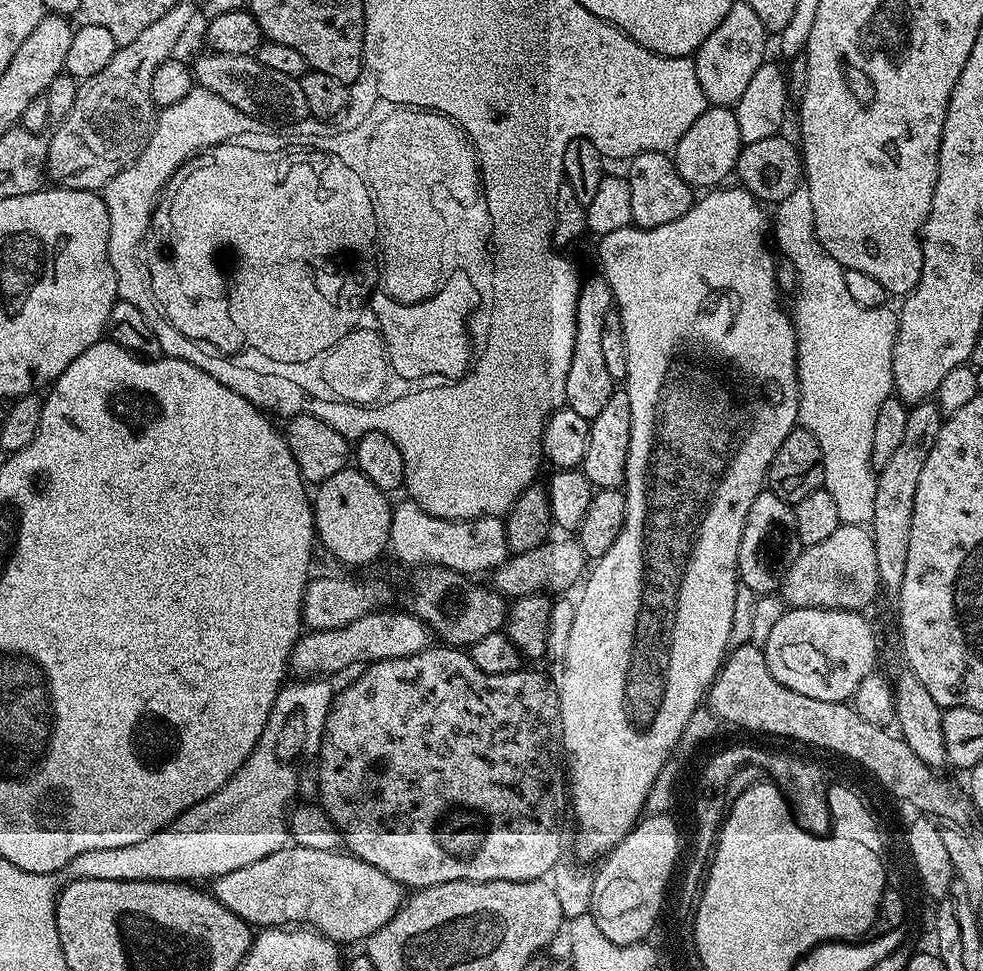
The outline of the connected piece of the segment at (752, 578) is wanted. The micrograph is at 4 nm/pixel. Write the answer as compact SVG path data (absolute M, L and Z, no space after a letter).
M767 490L760 492L750 502L750 514L746 514L746 526L742 530L742 542L738 546L738 580L750 586L757 594L772 594L784 583L784 575L800 557L802 545L798 538L798 525L794 522L794 507L778 494Z

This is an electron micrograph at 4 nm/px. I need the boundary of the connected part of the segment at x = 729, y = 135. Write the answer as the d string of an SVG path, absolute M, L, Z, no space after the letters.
M709 106L704 113L682 134L674 149L674 163L678 174L694 190L712 190L723 185L727 176L736 170L740 157L742 141L739 134L738 118L735 111L728 106Z

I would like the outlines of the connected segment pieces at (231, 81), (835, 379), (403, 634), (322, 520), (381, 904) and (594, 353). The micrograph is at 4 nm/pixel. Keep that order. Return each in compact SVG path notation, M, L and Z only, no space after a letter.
M205 51L205 56L200 56L196 61L191 61L190 67L195 83L202 88L209 88L214 94L218 94L237 113L249 116L252 120L273 120L276 126L296 126L299 120L309 119L306 106L306 94L302 94L302 86L299 80L286 78L286 74L278 74L278 70L266 70L256 60L255 55L239 56L238 54L222 54L221 52Z
M801 186L790 194L781 204L775 205L776 212L776 244L788 255L790 263L796 267L796 276L800 279L800 293L796 296L796 309L791 309L790 315L792 323L796 326L796 382L800 385L800 419L799 427L804 428L818 442L822 450L822 462L824 463L824 487L838 502L838 518L841 524L863 524L871 525L874 518L874 494L876 493L877 473L872 466L872 443L874 442L874 422L878 422L878 410L886 398L893 395L892 387L892 359L894 358L894 342L896 341L896 322L897 313L890 310L891 307L883 308L863 308L850 298L850 293L846 291L846 278L844 269L820 244L814 230L814 205L810 203L810 190L807 186Z
M377 610L334 630L305 631L297 640L288 659L291 675L296 678L328 678L331 672L344 672L351 664L367 665L377 660L406 658L426 650L434 640L419 616L408 612Z
M355 466L330 474L314 492L314 532L319 543L321 540L325 550L344 564L368 564L378 559L389 547L393 505L388 500Z
M295 846L279 848L274 854L266 854L266 858L258 858L258 862L250 862L250 866L241 866L238 870L230 870L230 874L217 876L215 880L211 881L210 892L218 902L222 902L222 906L226 906L226 910L238 914L238 918L242 918L248 925L255 926L257 929L307 926L309 929L321 932L324 937L337 946L356 944L359 940L360 943L367 941L368 937L376 933L379 928L386 926L386 922L390 922L390 918L394 918L394 914L403 906L406 899L405 885L399 884L397 880L390 878L382 870L370 866L365 860L360 860L358 857L347 854L342 850L331 852L330 850L310 850L309 848L297 848Z
M596 274L583 281L576 307L576 341L574 354L570 358L570 368L566 374L566 394L564 403L574 414L591 422L610 402L614 382L606 371L606 361L602 355L602 322L606 313L613 311L614 301L608 281L603 275Z

